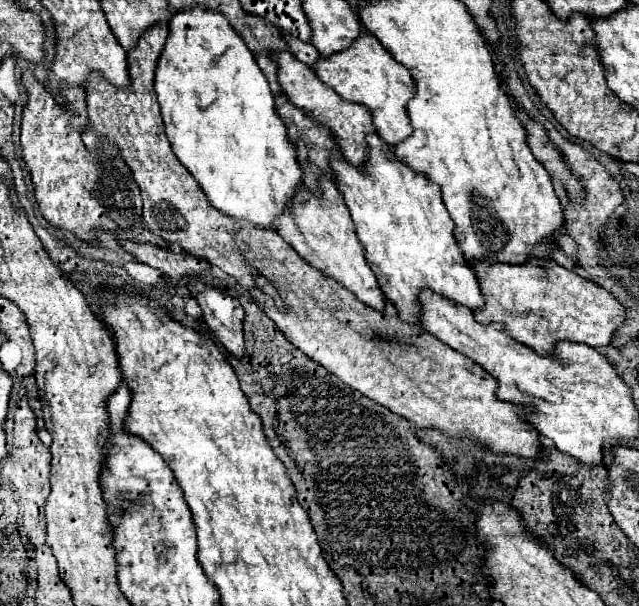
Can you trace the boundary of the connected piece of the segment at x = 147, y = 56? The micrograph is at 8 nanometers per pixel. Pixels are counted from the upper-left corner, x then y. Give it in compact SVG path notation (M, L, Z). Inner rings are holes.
M168 21L148 27L148 31L138 37L134 51L130 49L128 53L130 85L126 89L114 87L96 71L86 77L88 125L82 135L84 145L92 149L102 139L110 139L120 147L122 159L142 191L144 221L148 223L148 229L156 237L162 237L168 243L178 243L186 253L206 259L210 265L216 265L234 277L296 349L326 367L346 385L388 407L392 413L410 419L422 429L436 427L452 437L468 435L478 447L488 447L492 453L540 459L540 437L520 427L526 419L518 415L514 405L496 399L494 391L498 385L480 365L450 349L422 327L360 303L346 287L302 261L275 229L228 217L216 207L210 207L202 187L176 159L170 147L152 87L156 61L166 37ZM254 273L272 281L286 303L286 311L278 311L274 299L254 287Z

